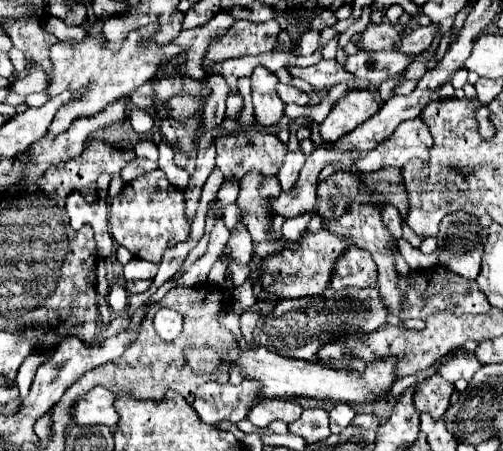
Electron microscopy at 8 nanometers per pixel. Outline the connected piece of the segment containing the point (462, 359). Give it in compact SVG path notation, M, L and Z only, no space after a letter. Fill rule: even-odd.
M455 350L453 356L445 362L439 364L437 370L439 374L447 380L447 382L457 382L461 378L471 380L473 374L481 368L481 362L477 360L475 352L467 352L467 350Z

